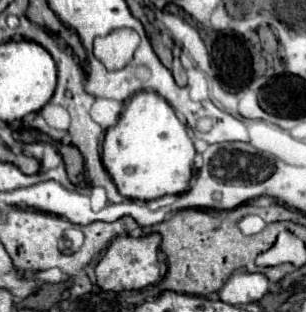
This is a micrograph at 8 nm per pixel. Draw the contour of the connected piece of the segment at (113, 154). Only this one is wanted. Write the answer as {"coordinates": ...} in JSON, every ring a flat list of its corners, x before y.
{"coordinates":[[141,91,125,103,119,121,107,129,101,157,123,197,151,201,189,189,195,147,187,133,187,125,175,115,173,107,161,95]]}

